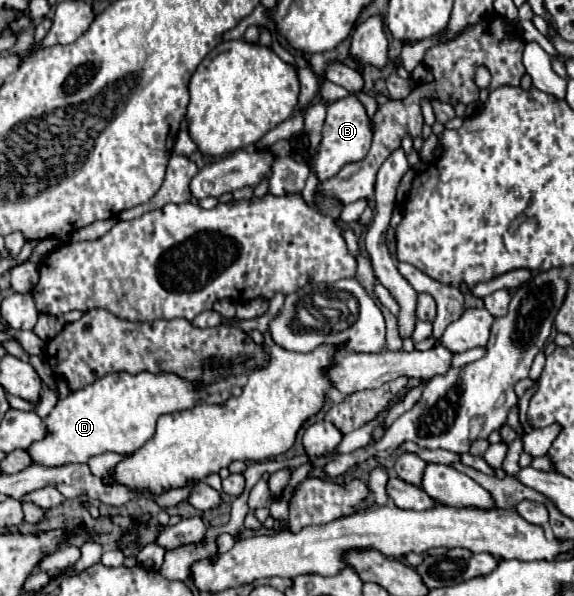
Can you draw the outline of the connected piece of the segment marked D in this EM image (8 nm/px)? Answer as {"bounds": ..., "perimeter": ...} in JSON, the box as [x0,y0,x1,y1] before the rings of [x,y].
{"bounds":[26,373,198,467],"perimeter":[[[112,373],[104,375],[98,379],[94,385],[88,385],[86,389],[74,391],[68,397],[60,399],[56,407],[50,411],[48,417],[42,419],[46,427],[46,435],[40,441],[34,441],[26,451],[32,459],[34,465],[44,465],[44,467],[62,467],[68,463],[86,463],[90,457],[100,455],[100,453],[120,453],[128,455],[140,449],[146,441],[154,437],[156,431],[156,421],[160,415],[172,413],[172,411],[182,411],[194,407],[198,387],[190,381],[182,381],[180,377],[174,377],[172,373],[138,373],[138,377],[130,377],[128,373]]]}

